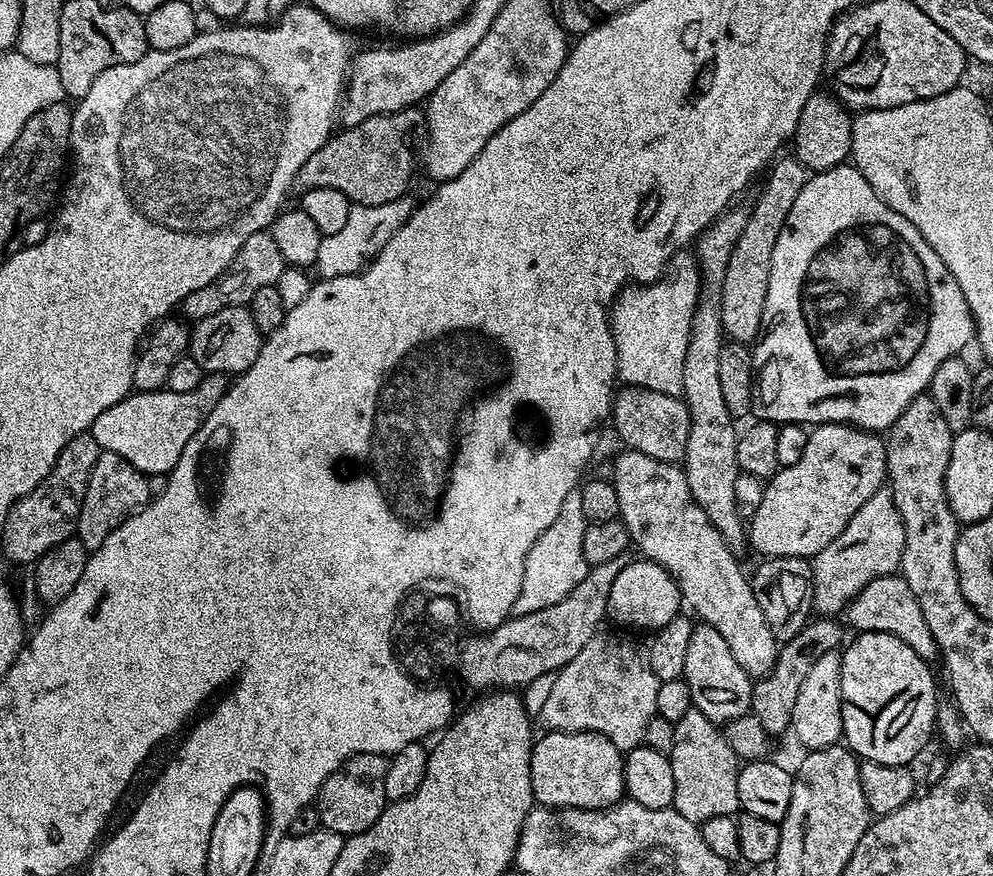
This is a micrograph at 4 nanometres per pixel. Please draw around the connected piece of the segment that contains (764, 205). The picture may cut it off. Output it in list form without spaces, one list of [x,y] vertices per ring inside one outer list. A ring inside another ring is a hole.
[[[781,155],[767,169],[768,181],[765,182],[756,205],[748,212],[746,230],[742,230],[742,238],[738,238],[726,266],[726,278],[722,282],[720,295],[720,317],[724,335],[732,342],[755,341],[765,327],[764,307],[774,242],[778,242],[778,234],[786,222],[786,214],[790,214],[790,206],[794,206],[794,198],[798,198],[798,190],[802,190],[809,178],[809,173],[796,161],[795,155],[787,155]]]

